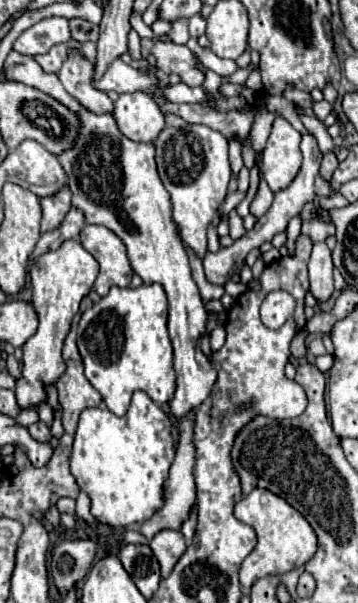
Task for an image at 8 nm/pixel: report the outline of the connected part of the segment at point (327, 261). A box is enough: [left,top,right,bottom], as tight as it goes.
[308,242,334,300]

